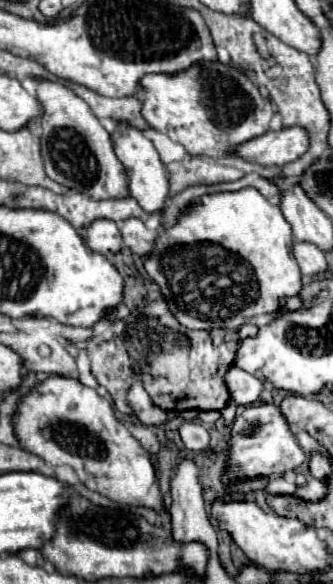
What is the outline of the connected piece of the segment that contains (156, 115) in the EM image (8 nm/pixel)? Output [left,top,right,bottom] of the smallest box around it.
[141,63,275,159]

